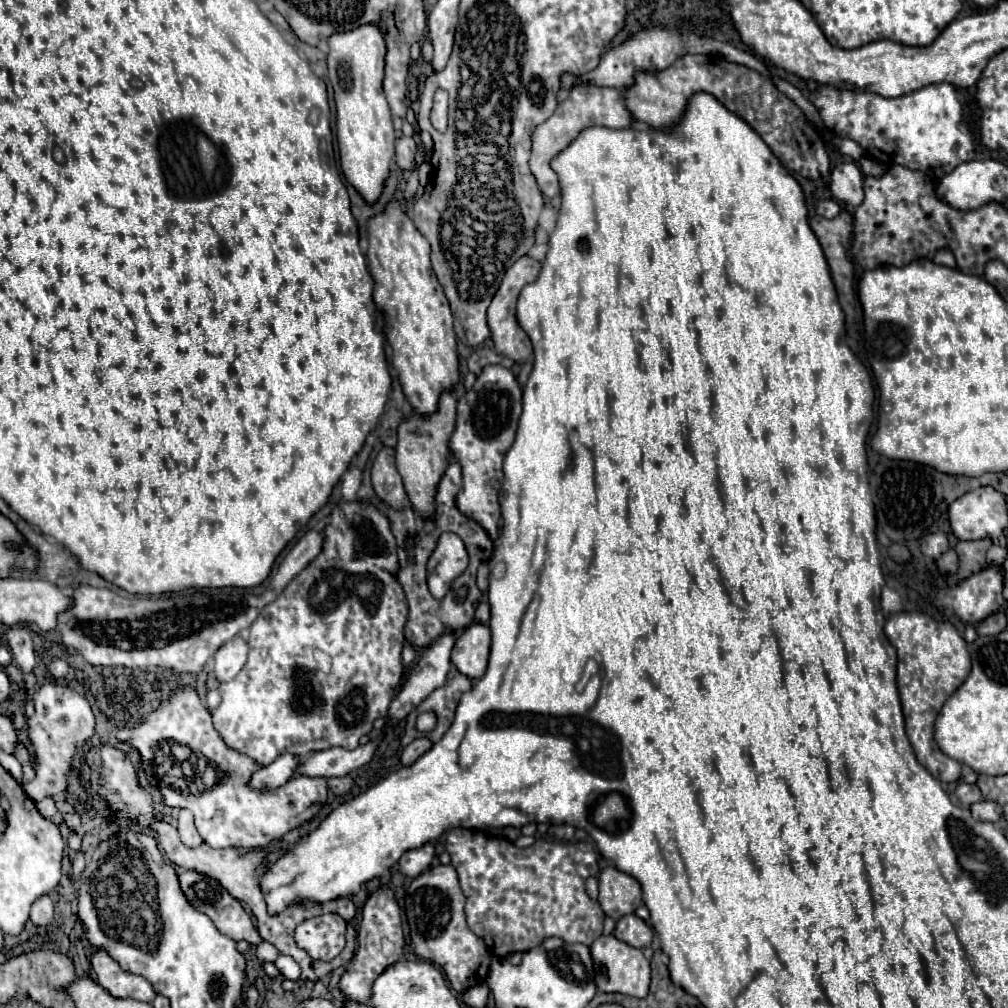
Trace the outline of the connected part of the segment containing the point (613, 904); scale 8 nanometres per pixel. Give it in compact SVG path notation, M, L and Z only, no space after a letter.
M607 866L599 874L599 904L607 916L619 920L643 904L641 886L633 876Z

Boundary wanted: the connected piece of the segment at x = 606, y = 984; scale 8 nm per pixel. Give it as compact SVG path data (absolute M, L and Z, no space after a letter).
M599 936L591 944L591 958L595 964L595 986L599 992L621 992L635 998L645 998L649 994L651 966L639 948L633 948L615 936Z

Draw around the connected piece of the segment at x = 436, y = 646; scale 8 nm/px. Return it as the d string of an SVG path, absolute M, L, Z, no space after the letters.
M445 632L431 644L431 648L427 648L419 656L403 690L395 696L395 700L389 706L389 716L393 720L405 718L423 698L427 698L429 692L445 684L451 666L449 656L453 646L455 646L455 634Z

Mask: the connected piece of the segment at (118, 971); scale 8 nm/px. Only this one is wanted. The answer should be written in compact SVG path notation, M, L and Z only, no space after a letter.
M95 948L91 956L91 968L97 974L97 982L117 998L135 998L143 1002L153 1002L155 990L143 976L125 972L103 948Z

